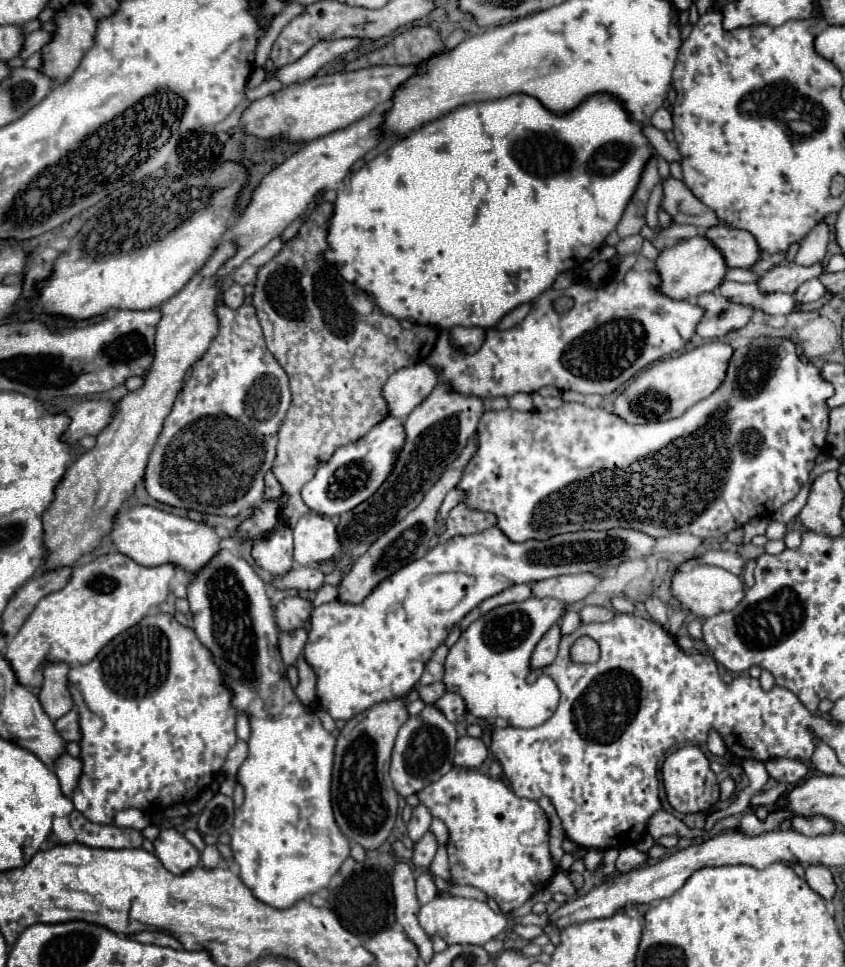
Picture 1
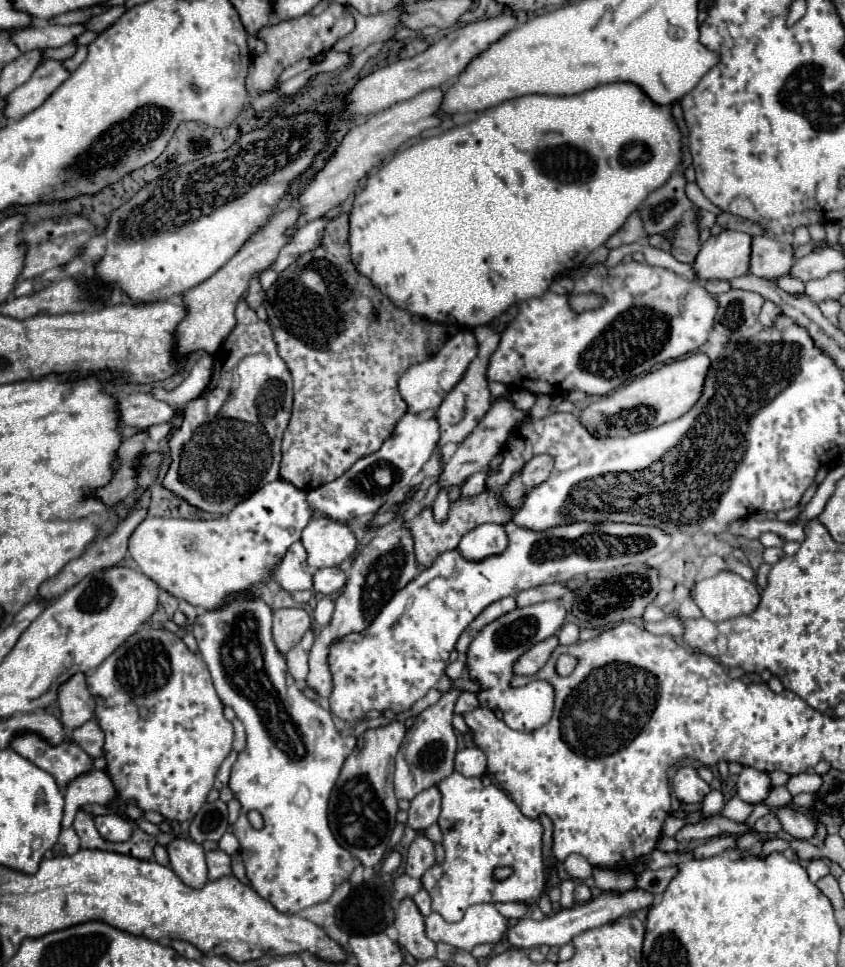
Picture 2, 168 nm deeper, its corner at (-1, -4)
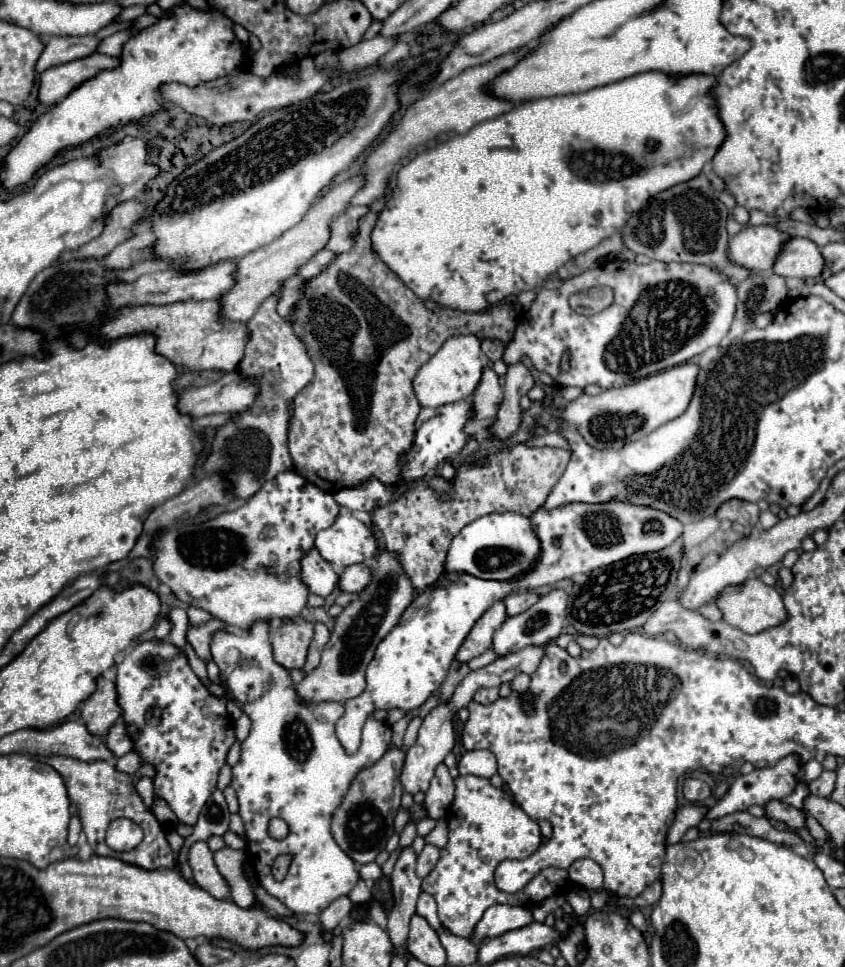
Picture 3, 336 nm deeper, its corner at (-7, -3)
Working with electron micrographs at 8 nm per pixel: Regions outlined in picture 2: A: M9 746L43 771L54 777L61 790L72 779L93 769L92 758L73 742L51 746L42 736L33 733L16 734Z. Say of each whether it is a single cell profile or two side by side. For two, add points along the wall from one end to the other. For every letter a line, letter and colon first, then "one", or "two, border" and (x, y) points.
A: one

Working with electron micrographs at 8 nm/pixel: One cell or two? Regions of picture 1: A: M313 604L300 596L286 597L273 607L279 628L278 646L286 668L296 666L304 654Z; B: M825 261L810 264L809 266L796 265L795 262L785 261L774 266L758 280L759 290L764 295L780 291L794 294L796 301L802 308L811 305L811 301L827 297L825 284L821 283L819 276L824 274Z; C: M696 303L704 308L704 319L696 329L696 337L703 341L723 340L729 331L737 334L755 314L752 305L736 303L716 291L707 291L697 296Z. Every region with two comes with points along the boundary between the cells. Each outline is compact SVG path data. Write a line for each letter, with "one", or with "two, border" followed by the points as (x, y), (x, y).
A: two, border (306, 628), (299, 627), (289, 632), (279, 632)
B: two, border (818, 278), (808, 278), (794, 293)
C: one

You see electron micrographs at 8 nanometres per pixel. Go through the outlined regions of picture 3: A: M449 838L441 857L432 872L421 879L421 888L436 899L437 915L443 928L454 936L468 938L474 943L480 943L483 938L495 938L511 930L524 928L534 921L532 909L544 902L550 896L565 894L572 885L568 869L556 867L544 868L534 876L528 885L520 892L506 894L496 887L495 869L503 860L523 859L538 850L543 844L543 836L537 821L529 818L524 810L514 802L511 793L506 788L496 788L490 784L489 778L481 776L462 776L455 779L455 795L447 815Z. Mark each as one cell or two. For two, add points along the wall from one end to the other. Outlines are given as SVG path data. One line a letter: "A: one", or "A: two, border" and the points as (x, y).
A: two, border (531, 910), (524, 905), (503, 903), (491, 905), (473, 927), (471, 938)

